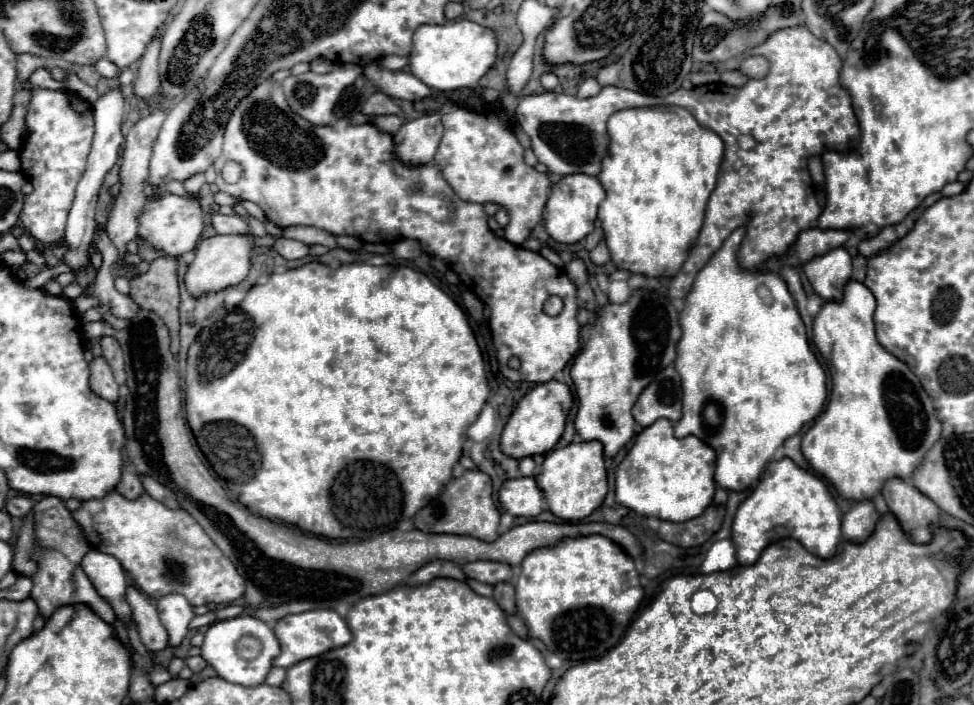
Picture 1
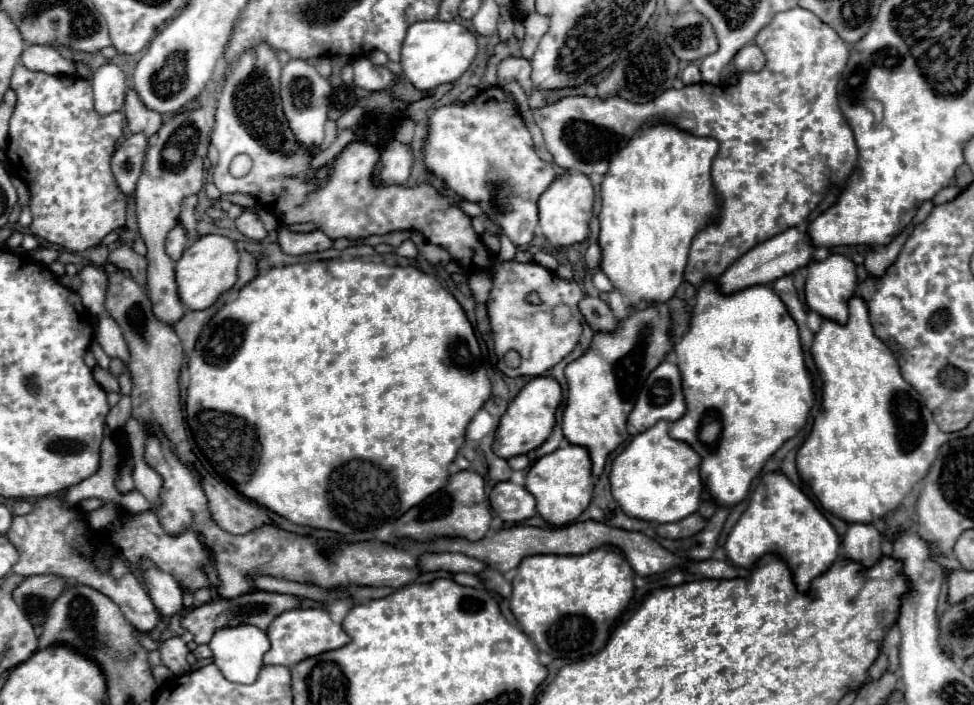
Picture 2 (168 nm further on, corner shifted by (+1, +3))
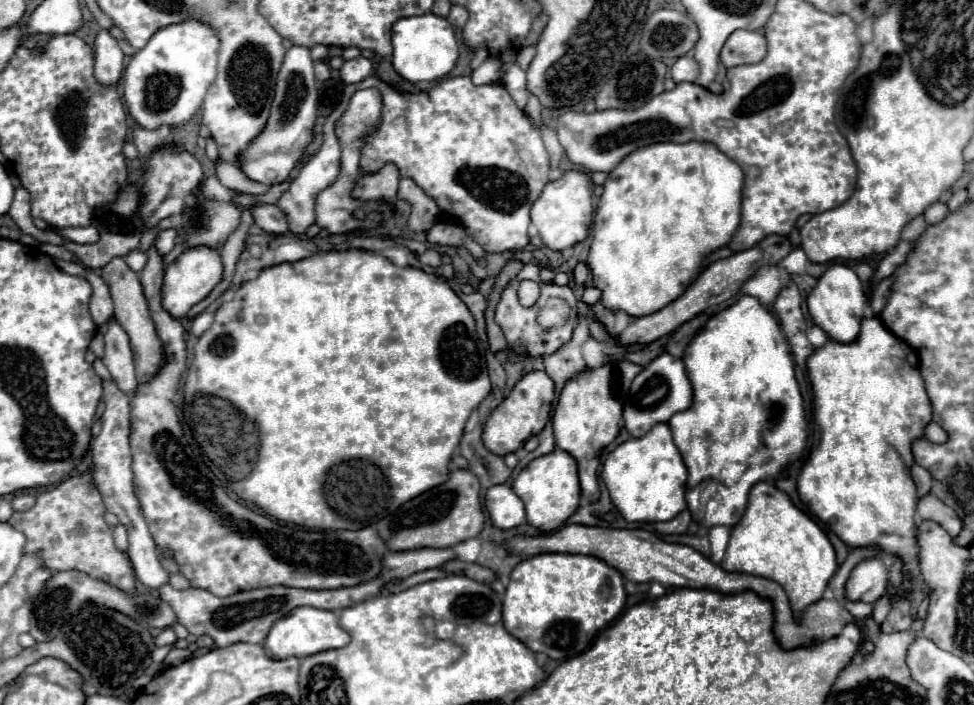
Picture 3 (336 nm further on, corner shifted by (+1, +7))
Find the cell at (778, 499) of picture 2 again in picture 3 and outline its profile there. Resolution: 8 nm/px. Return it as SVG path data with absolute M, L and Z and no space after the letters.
M760 481L752 487L748 507L742 519L732 527L726 555L722 559L724 571L740 571L758 577L768 577L780 583L798 617L810 603L822 599L828 579L838 569L836 551L820 525L802 509L798 509L790 495L770 481Z

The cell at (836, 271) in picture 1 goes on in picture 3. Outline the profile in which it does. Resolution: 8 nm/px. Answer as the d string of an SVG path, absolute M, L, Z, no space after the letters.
M834 263L824 271L824 275L816 281L816 287L810 291L808 311L814 319L814 323L830 339L838 339L840 343L850 343L858 337L860 319L868 315L868 299L864 293L864 285L860 283L858 275L850 267L846 267L842 263Z

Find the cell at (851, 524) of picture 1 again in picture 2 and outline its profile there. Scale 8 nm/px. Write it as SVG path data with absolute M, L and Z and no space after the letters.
M854 523L848 527L844 543L842 543L844 557L850 561L860 563L862 567L872 567L882 557L880 551L880 533L874 525Z

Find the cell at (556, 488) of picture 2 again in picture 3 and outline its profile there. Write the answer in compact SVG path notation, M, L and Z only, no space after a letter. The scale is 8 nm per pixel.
M554 449L552 453L530 461L518 473L512 489L524 501L526 519L530 525L534 525L542 531L554 531L554 529L562 527L568 521L568 517L578 509L578 503L580 503L578 463L568 451Z

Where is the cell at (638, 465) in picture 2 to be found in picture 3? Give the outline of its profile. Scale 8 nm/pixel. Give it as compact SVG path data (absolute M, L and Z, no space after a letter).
M656 423L644 437L618 445L606 457L600 477L626 521L670 521L686 509L686 465L670 439L666 423Z

